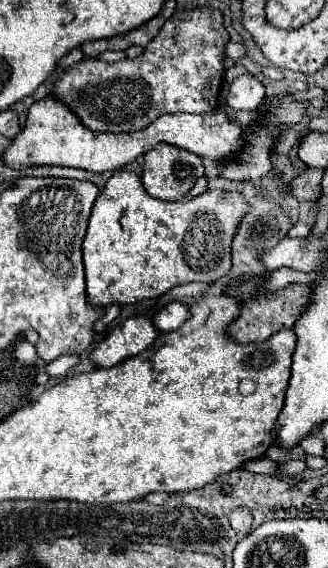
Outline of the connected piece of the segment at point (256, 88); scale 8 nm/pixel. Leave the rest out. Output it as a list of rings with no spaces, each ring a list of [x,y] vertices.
[[[240,75],[232,81],[228,91],[228,105],[232,109],[252,111],[264,99],[264,85],[252,75]]]

